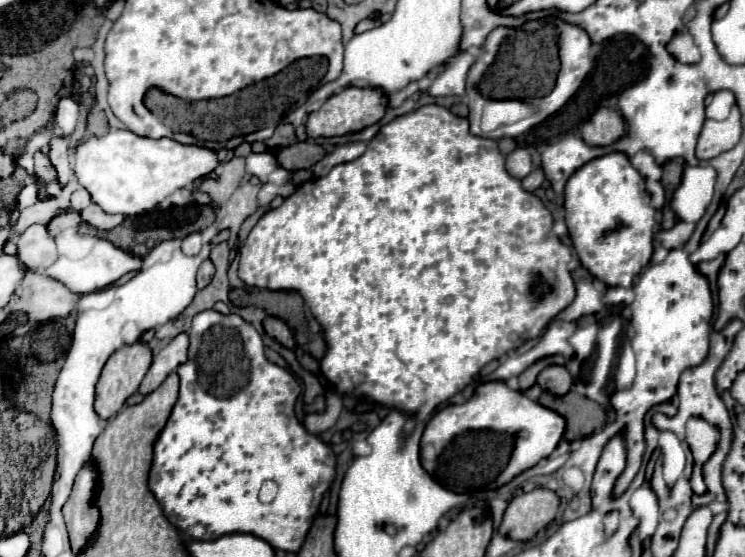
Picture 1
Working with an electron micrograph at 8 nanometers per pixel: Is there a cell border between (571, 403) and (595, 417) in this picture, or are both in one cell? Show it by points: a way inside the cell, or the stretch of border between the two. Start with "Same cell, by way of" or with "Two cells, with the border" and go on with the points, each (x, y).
Same cell, by way of (583, 412)

